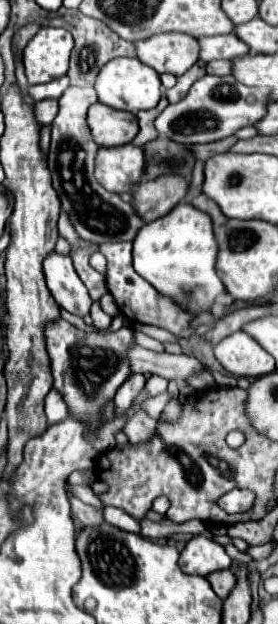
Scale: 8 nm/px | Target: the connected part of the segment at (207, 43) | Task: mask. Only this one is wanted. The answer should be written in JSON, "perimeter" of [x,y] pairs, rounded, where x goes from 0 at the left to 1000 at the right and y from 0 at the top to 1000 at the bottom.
{"perimeter":[[[770,56],[770,59],[719,59],[719,98],[748,101],[763,95],[856,95],[899,85],[899,75],[849,59],[827,56]]]}

